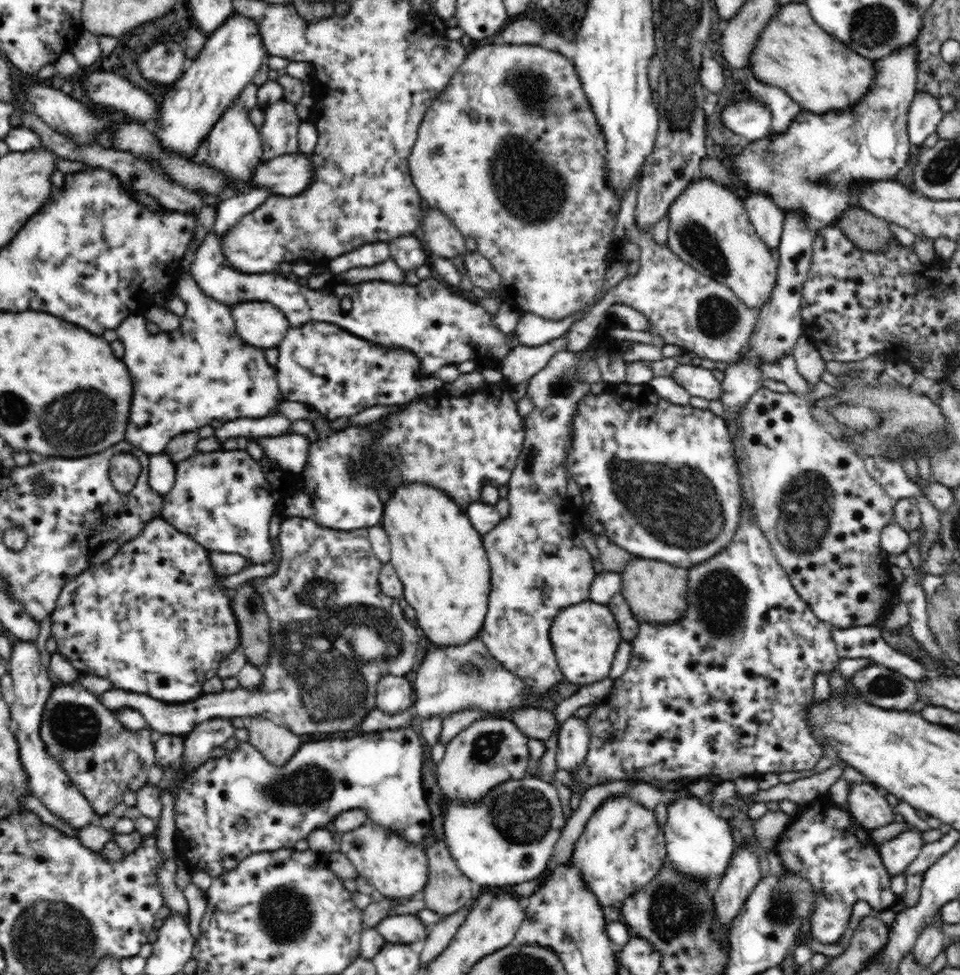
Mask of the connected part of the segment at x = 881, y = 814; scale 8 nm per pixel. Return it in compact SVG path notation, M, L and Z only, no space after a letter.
M852 782L846 804L848 804L848 810L858 821L858 824L867 829L868 832L893 822L894 814L892 813L892 807L888 805L888 801L885 799L885 793L873 783Z

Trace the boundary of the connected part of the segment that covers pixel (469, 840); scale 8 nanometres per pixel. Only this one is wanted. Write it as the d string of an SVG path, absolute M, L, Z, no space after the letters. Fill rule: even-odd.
M534 776L507 779L488 790L480 802L445 800L444 806L444 842L476 888L510 888L538 878L567 823L554 785Z

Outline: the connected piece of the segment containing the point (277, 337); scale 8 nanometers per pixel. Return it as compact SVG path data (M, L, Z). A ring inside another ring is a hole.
M243 302L230 309L236 332L250 346L276 349L290 327L286 315L273 304Z

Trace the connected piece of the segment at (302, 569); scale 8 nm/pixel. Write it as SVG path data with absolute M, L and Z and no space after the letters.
M284 516L277 538L280 549L275 573L253 580L253 587L264 601L269 616L270 637L272 637L272 650L268 662L264 667L259 667L265 677L260 687L245 690L238 686L236 690L203 694L193 701L184 703L166 703L147 694L112 688L102 696L98 696L102 705L112 712L122 707L136 709L156 736L164 734L186 736L197 724L211 718L233 719L257 715L269 715L299 736L316 734L316 732L338 732L338 730L350 732L357 728L366 714L375 709L374 692L378 680L386 674L396 677L410 676L416 664L420 636L416 628L402 614L403 601L382 594L379 574L383 562L380 562L375 555L371 530L368 528L334 530L320 526L312 518Z

